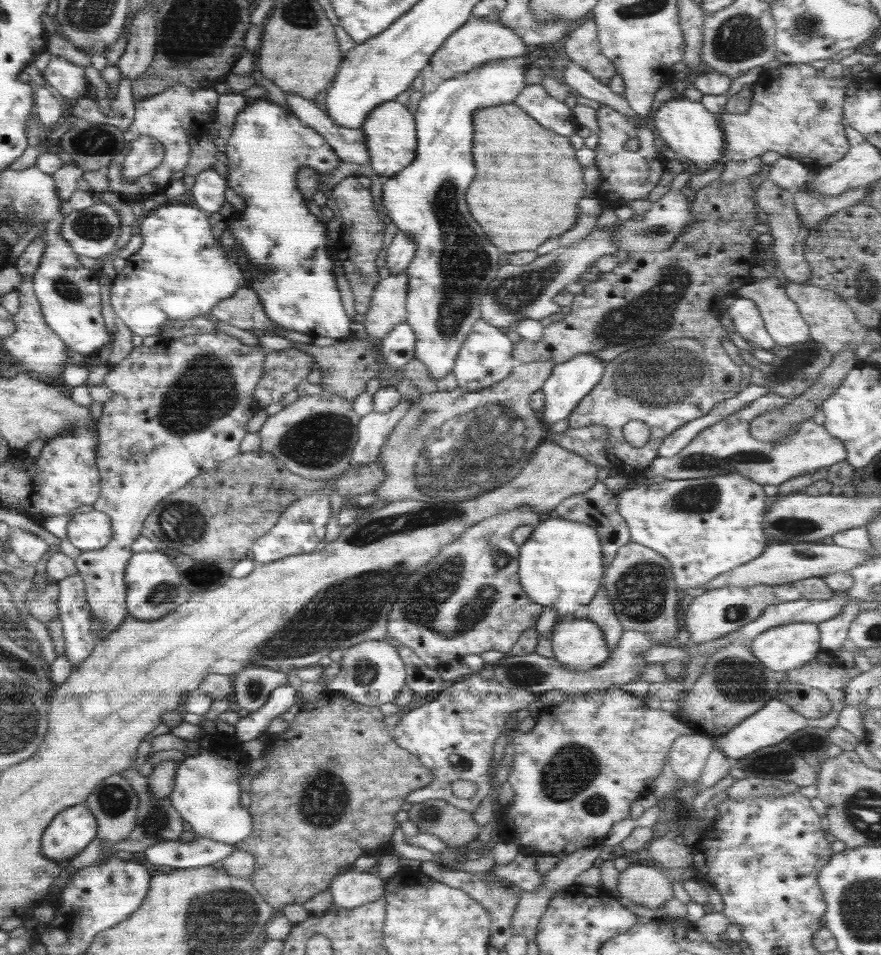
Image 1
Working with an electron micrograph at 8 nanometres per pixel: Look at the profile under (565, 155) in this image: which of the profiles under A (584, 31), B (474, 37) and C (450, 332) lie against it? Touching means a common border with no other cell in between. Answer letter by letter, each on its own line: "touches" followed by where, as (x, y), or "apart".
A: apart
B: apart
C: touches (474, 130)

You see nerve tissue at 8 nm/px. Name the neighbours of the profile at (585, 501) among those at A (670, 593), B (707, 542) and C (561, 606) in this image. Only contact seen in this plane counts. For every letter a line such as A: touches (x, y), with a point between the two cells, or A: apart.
A: touches (616, 552)
B: touches (622, 517)
C: touches (587, 525)

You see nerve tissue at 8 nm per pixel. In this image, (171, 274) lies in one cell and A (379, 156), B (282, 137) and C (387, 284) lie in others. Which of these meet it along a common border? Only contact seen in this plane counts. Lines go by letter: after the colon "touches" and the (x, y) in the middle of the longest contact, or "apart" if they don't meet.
A: apart
B: touches (258, 276)
C: apart

